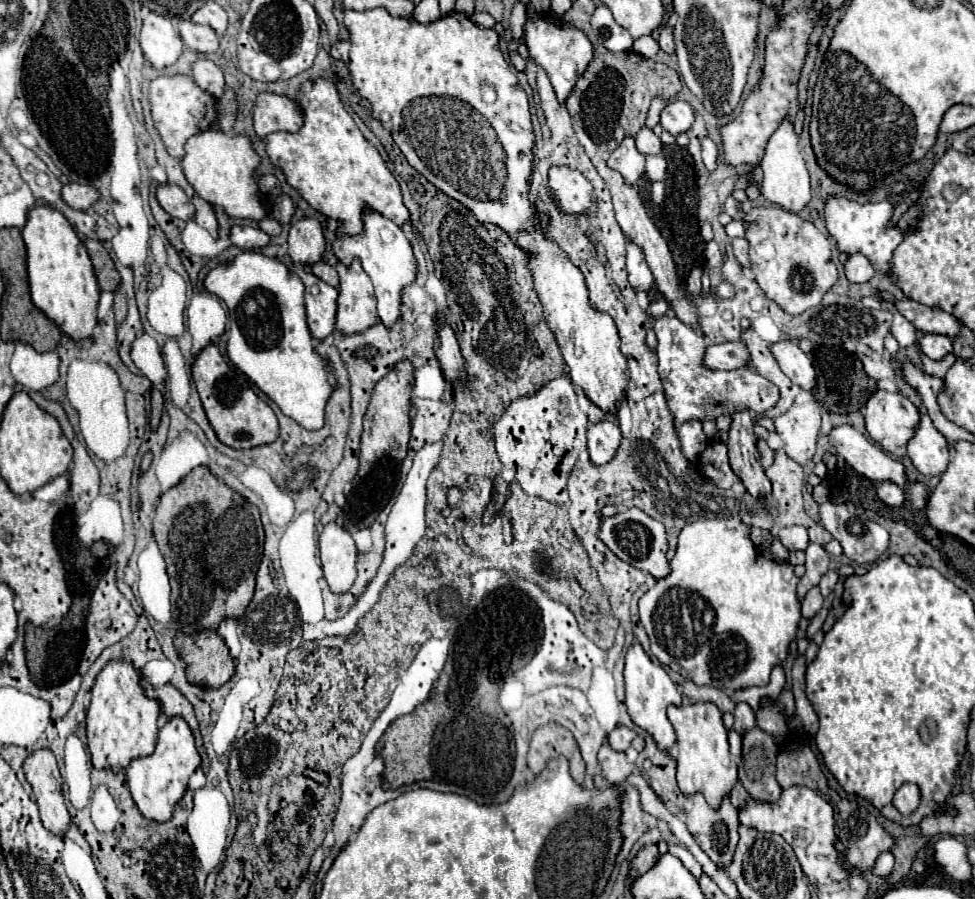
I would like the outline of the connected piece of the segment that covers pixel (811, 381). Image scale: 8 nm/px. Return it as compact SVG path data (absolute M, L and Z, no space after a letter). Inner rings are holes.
M785 339L773 345L773 355L781 367L781 371L799 387L813 393L817 387L817 373L813 367L813 359L805 355L793 341Z

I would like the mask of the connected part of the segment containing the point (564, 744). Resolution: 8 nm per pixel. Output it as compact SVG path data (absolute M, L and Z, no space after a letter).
M547 723L547 725L539 727L531 737L529 755L527 755L529 769L535 775L539 775L541 769L545 767L545 763L557 755L565 755L569 759L573 777L577 779L577 783L583 783L585 781L585 761L581 757L575 737L563 725Z

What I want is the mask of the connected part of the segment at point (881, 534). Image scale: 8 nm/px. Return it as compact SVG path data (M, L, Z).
M831 501L819 507L821 525L839 541L843 554L865 565L875 563L889 549L889 533L875 521L861 521L845 505Z

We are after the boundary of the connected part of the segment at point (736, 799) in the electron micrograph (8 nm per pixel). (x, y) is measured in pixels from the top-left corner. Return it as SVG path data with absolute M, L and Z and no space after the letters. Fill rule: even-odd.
M737 781L737 783L735 783L735 787L731 789L729 797L731 797L731 803L733 803L735 807L741 807L741 803L745 803L745 799L749 797L749 793L747 793L747 791L743 789L743 785Z

